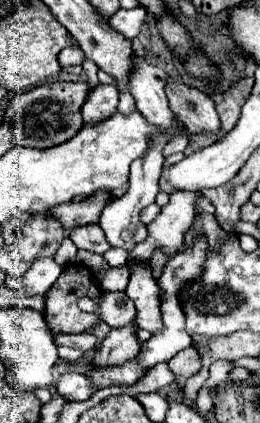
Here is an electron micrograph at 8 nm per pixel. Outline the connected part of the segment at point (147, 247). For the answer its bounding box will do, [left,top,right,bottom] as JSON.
[127,192,199,264]

